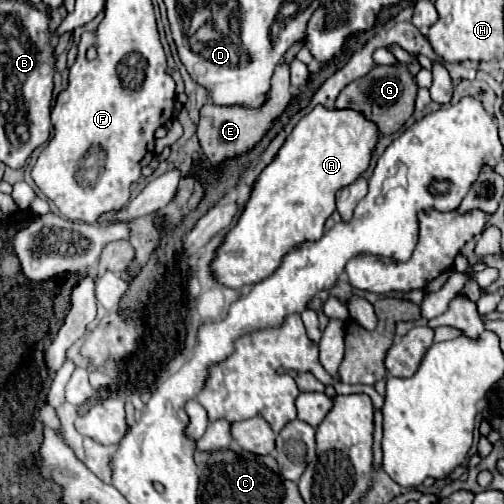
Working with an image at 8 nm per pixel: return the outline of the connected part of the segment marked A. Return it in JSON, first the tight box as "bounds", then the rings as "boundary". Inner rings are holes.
{"bounds":[209,106,377,290],"boundary":[[[317,106],[307,116],[303,116],[293,132],[287,136],[285,144],[279,148],[273,162],[265,166],[263,172],[257,176],[243,214],[215,250],[215,258],[209,266],[215,282],[235,290],[257,284],[259,280],[265,280],[267,276],[271,276],[271,272],[275,272],[279,260],[283,260],[283,256],[291,248],[305,240],[319,240],[319,236],[323,236],[325,220],[335,210],[337,190],[353,184],[367,170],[369,158],[375,150],[375,142],[377,126],[365,120],[365,116],[355,110],[327,110],[323,106]]]}

